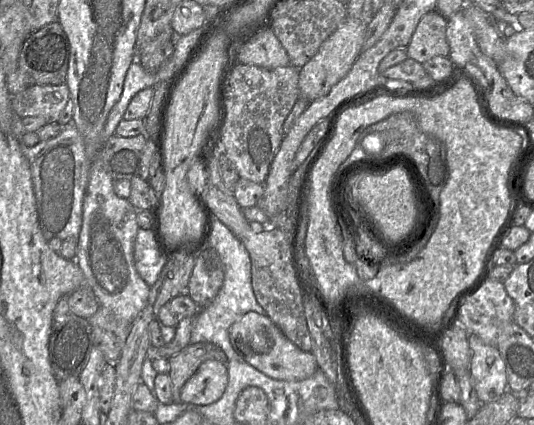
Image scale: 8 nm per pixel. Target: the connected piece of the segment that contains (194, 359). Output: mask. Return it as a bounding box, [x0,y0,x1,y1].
[168,342,228,403]

